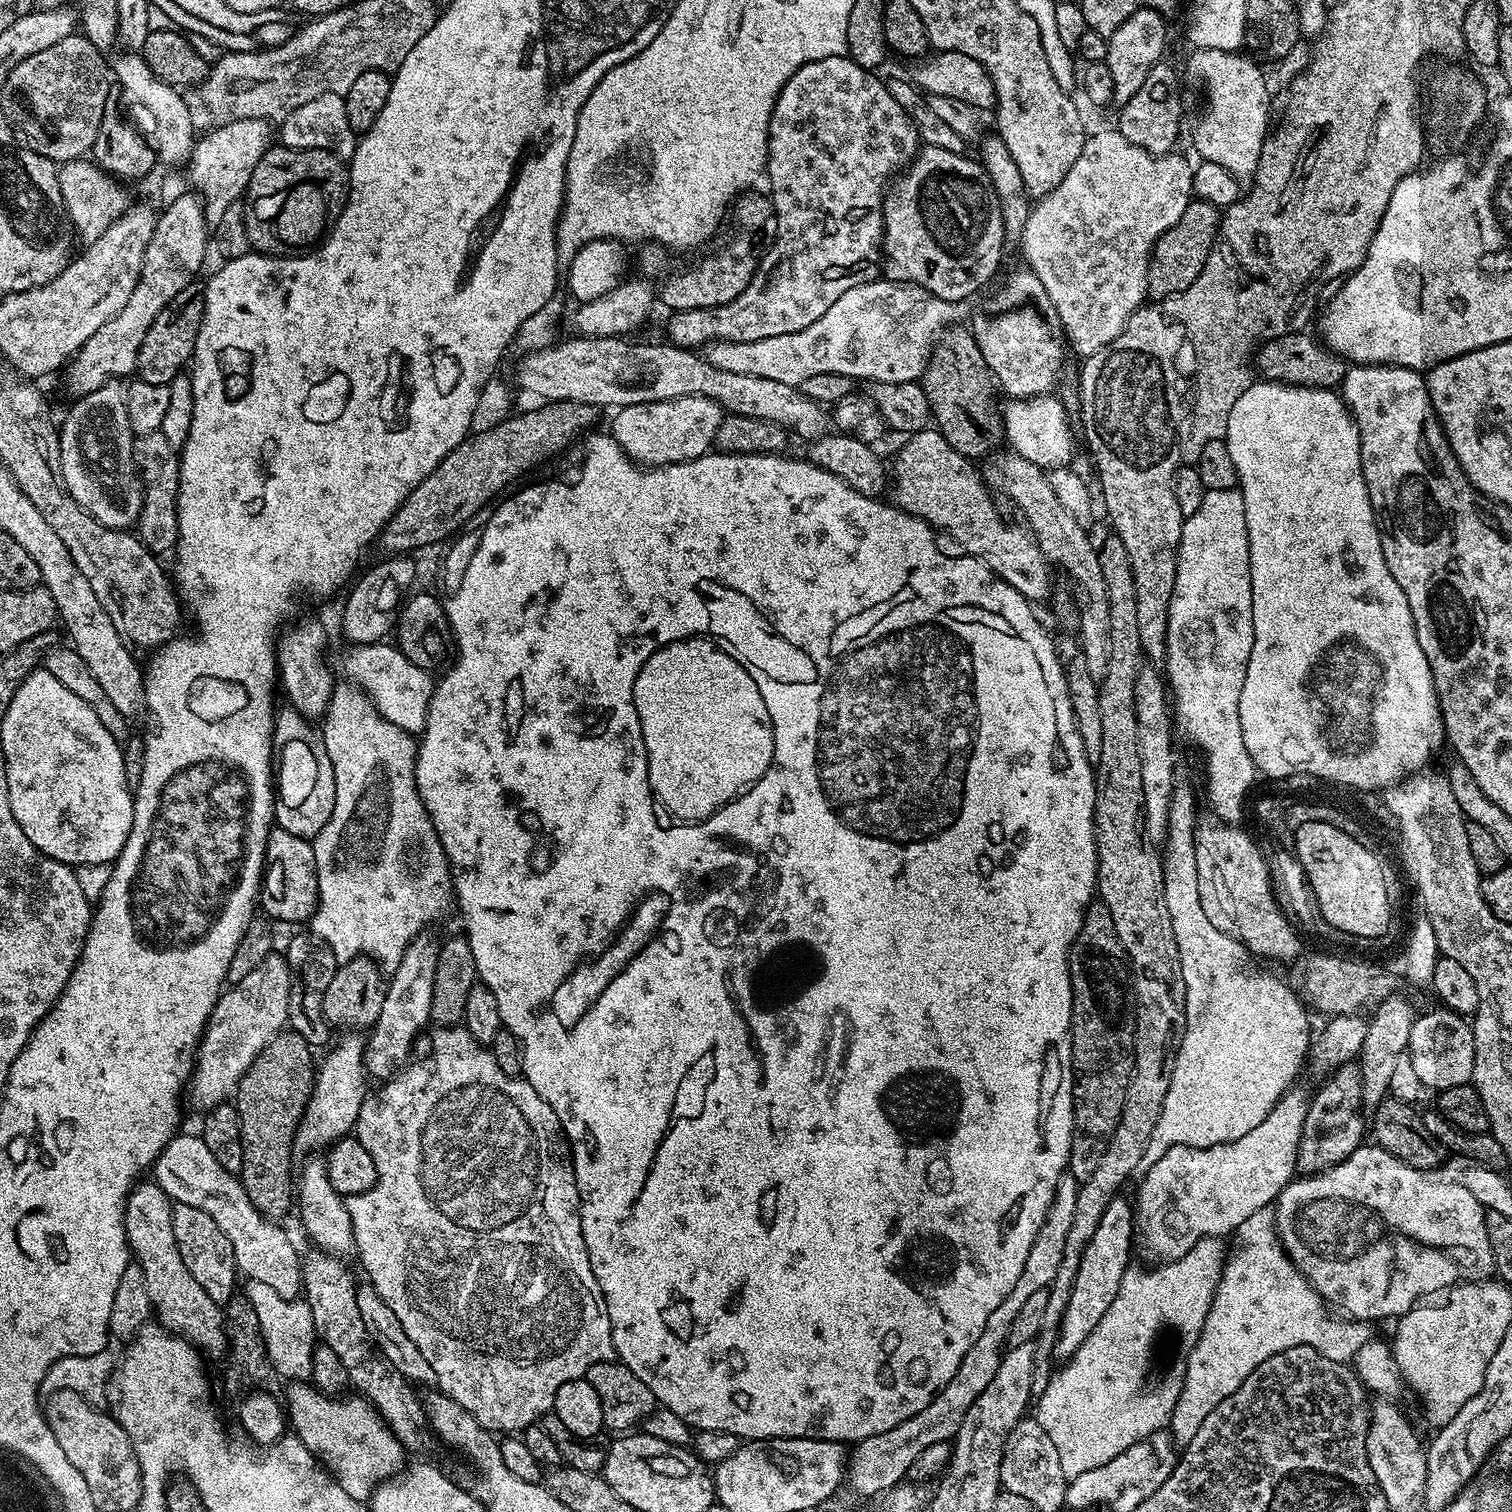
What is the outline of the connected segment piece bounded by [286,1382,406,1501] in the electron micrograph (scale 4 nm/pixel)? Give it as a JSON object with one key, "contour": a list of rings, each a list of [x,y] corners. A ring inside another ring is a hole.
{"contour":[[[308,1382],[289,1383],[286,1392],[286,1400],[292,1403],[291,1415],[296,1415],[296,1421],[293,1419],[290,1424],[291,1431],[315,1450],[317,1460],[336,1475],[338,1486],[342,1486],[350,1498],[367,1501],[369,1490],[375,1489],[382,1478],[401,1472],[400,1459],[406,1455],[404,1444],[392,1433],[380,1411],[363,1396],[321,1392]],[[335,1452],[340,1456],[335,1456]]]}

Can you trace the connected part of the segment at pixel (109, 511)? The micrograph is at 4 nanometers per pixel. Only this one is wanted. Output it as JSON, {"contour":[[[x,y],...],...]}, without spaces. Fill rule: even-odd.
{"contour":[[[109,382],[72,402],[58,430],[58,471],[80,508],[107,528],[129,529],[141,512],[143,484],[133,461],[134,437],[126,418],[123,391]]]}

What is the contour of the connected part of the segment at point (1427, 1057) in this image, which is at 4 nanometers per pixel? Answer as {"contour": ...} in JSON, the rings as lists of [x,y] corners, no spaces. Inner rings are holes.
{"contour":[[[1439,1010],[1417,1015],[1410,1030],[1406,1055],[1414,1062],[1418,1078],[1422,1078],[1425,1089],[1443,1090],[1471,1081],[1474,1070],[1474,1034],[1469,1021],[1454,1012]]]}

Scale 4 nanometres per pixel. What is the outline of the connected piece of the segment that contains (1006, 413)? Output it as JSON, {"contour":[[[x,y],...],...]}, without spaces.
{"contour":[[[1055,395],[1046,397],[1031,397],[1031,398],[1014,398],[1007,401],[1008,404],[1003,405],[1001,424],[1004,425],[1005,441],[1013,448],[1013,453],[1026,458],[1027,461],[1034,462],[1039,468],[1045,470],[1060,470],[1066,465],[1074,454],[1074,440],[1072,438],[1072,430],[1068,424],[1068,416],[1066,414],[1067,407],[1059,398],[1054,398]]]}

